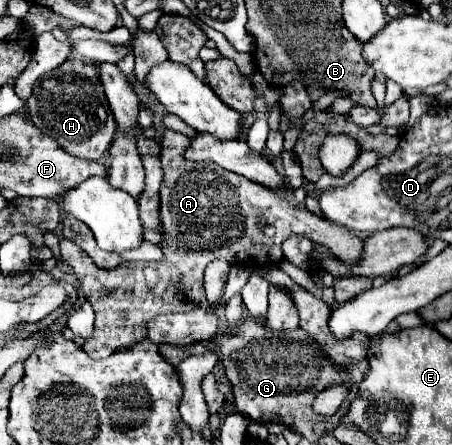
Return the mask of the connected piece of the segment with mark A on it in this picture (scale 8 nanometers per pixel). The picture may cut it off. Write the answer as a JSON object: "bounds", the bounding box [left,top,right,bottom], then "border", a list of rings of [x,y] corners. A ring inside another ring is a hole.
{"bounds":[61,130,363,360],"border":[[[167,130],[163,134],[163,142],[161,142],[161,152],[159,152],[159,160],[163,166],[163,184],[161,184],[161,208],[159,208],[159,220],[161,220],[161,228],[159,234],[163,236],[161,240],[161,252],[163,252],[163,260],[159,262],[123,262],[119,266],[119,270],[115,272],[106,272],[93,264],[93,261],[85,250],[81,250],[77,244],[69,242],[69,240],[61,240],[61,256],[65,258],[67,264],[71,264],[75,268],[75,274],[80,282],[81,293],[87,297],[95,312],[95,332],[93,336],[83,344],[83,350],[87,356],[101,360],[107,358],[109,354],[127,348],[129,344],[135,344],[139,340],[145,338],[145,330],[147,330],[147,322],[151,318],[155,318],[157,314],[167,314],[167,312],[185,312],[185,310],[211,310],[209,302],[205,300],[205,290],[203,290],[203,272],[205,266],[215,260],[227,260],[229,264],[243,264],[251,266],[251,268],[263,268],[275,262],[275,266],[283,260],[283,252],[281,252],[281,244],[289,238],[289,236],[305,236],[309,238],[313,244],[321,246],[323,250],[331,252],[333,256],[337,254],[337,258],[341,258],[341,262],[359,262],[361,254],[363,254],[363,240],[359,234],[347,230],[341,224],[323,220],[315,214],[311,214],[305,208],[299,208],[295,204],[289,204],[287,200],[283,200],[281,194],[247,180],[245,176],[233,174],[221,166],[217,166],[215,162],[193,162],[187,160],[183,156],[185,152],[185,142],[189,142],[187,136]],[[121,312],[127,314],[127,318],[121,318]]]}

